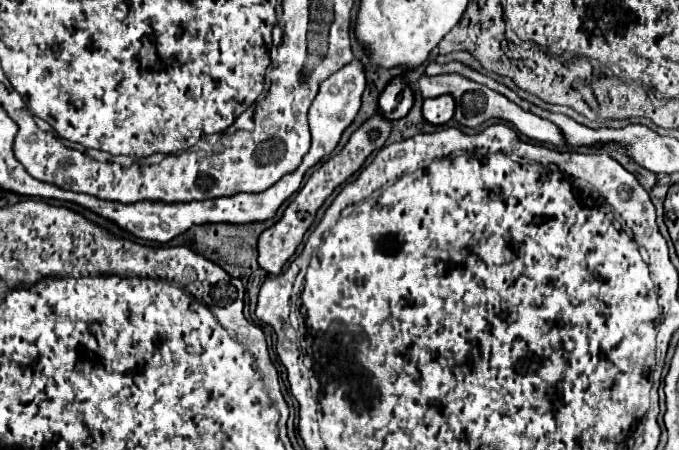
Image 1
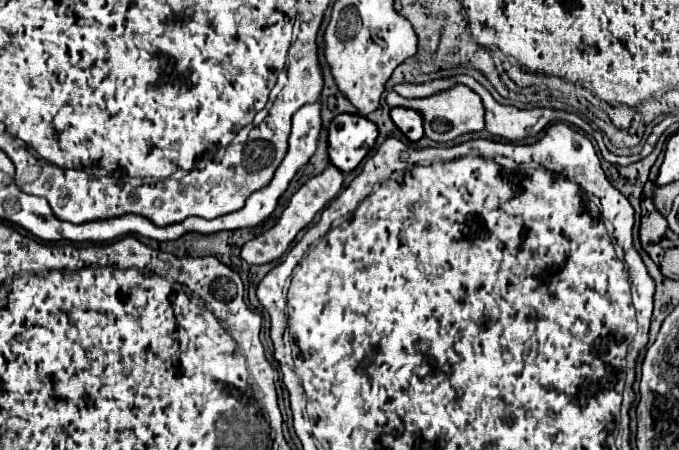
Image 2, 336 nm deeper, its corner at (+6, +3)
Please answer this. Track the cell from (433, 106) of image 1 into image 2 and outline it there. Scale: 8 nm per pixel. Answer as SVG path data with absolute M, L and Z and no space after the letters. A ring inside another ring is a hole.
M392 108L390 118L410 142L418 142L424 136L422 116L418 116L418 112L408 108Z

